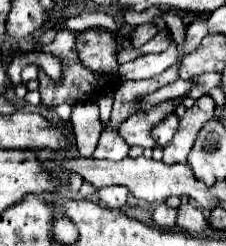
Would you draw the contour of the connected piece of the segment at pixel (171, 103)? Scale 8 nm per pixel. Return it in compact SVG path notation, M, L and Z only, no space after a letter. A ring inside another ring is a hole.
M182 98L178 100L168 100L168 104L152 106L150 112L130 116L126 121L118 126L118 134L130 145L140 146L143 149L154 149L158 147L151 137L151 130L154 124L158 124L168 112L174 112L180 106Z

